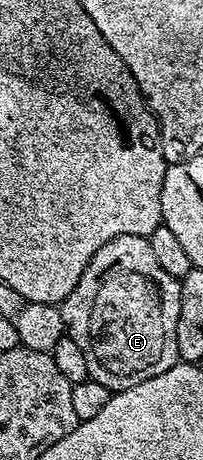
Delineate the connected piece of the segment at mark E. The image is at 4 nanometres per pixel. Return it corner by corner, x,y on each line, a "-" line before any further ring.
120,235
104,243
104,247
92,255
88,267
84,267
84,275
80,275
76,287
72,287
72,295
63,299
60,308
66,336
84,351
89,380
104,383
111,391
136,387
136,383
144,383
144,379
152,379
152,375
161,375
168,367
179,364
176,319
180,319
180,281
160,267
149,237

